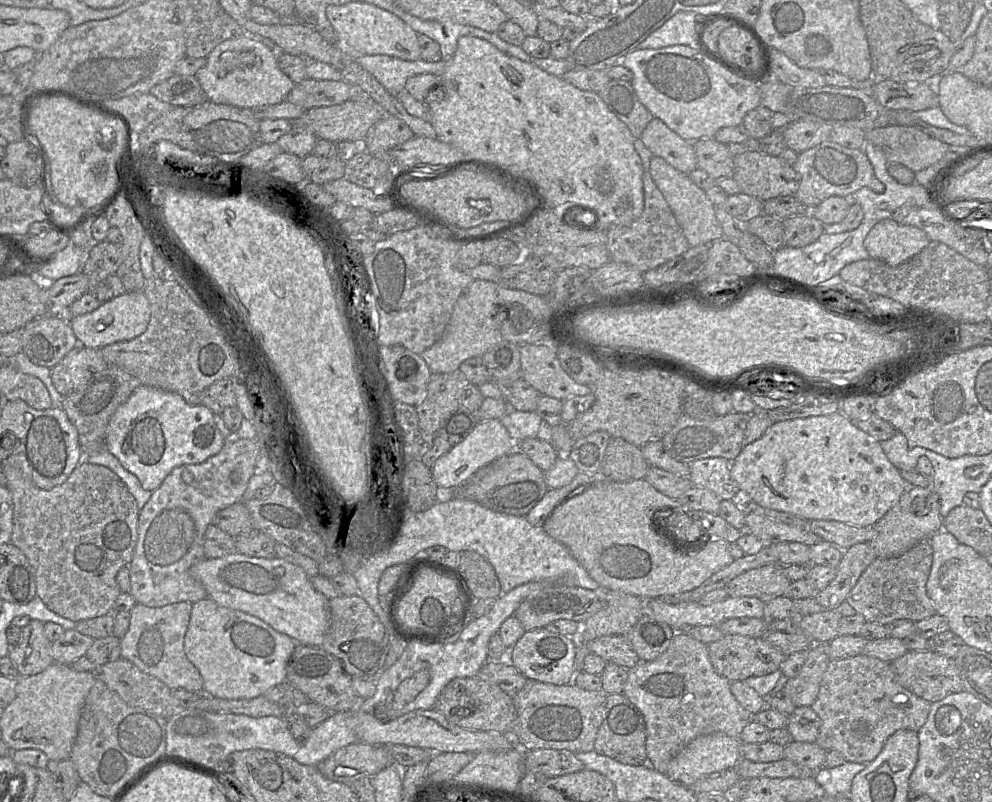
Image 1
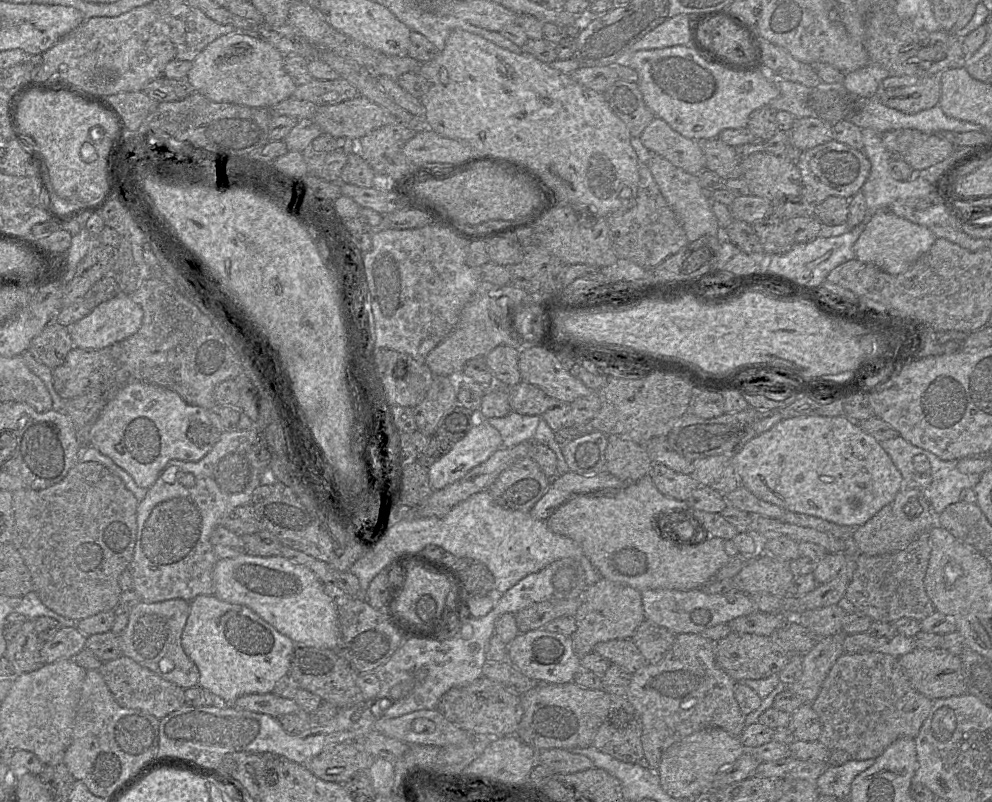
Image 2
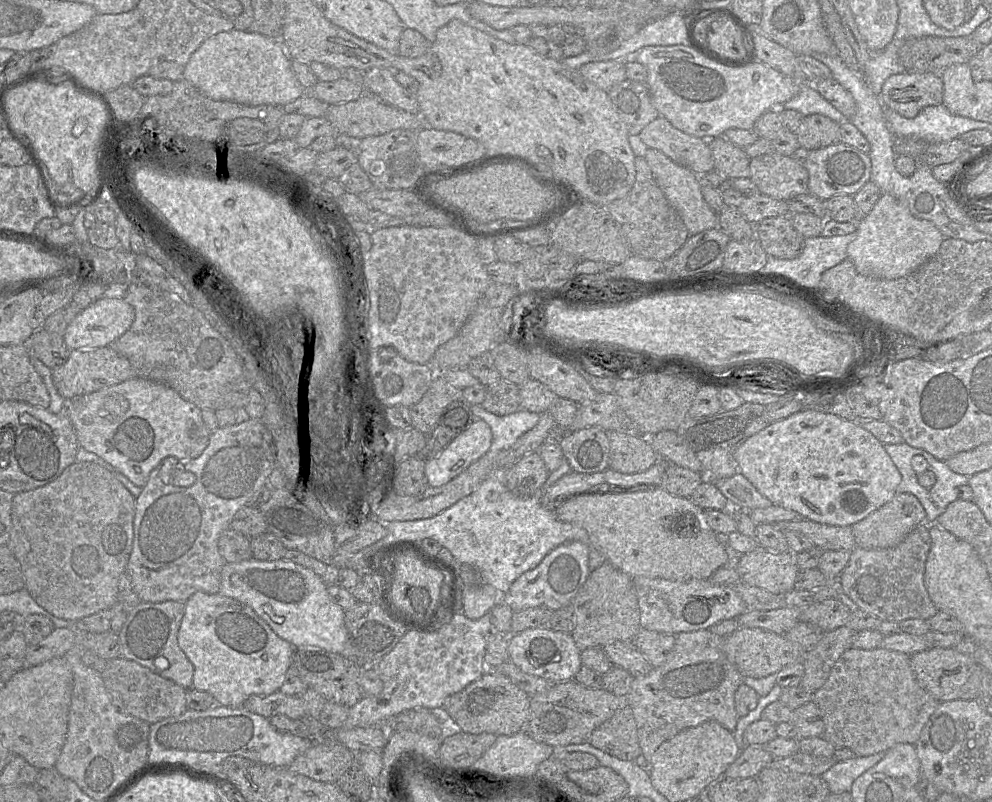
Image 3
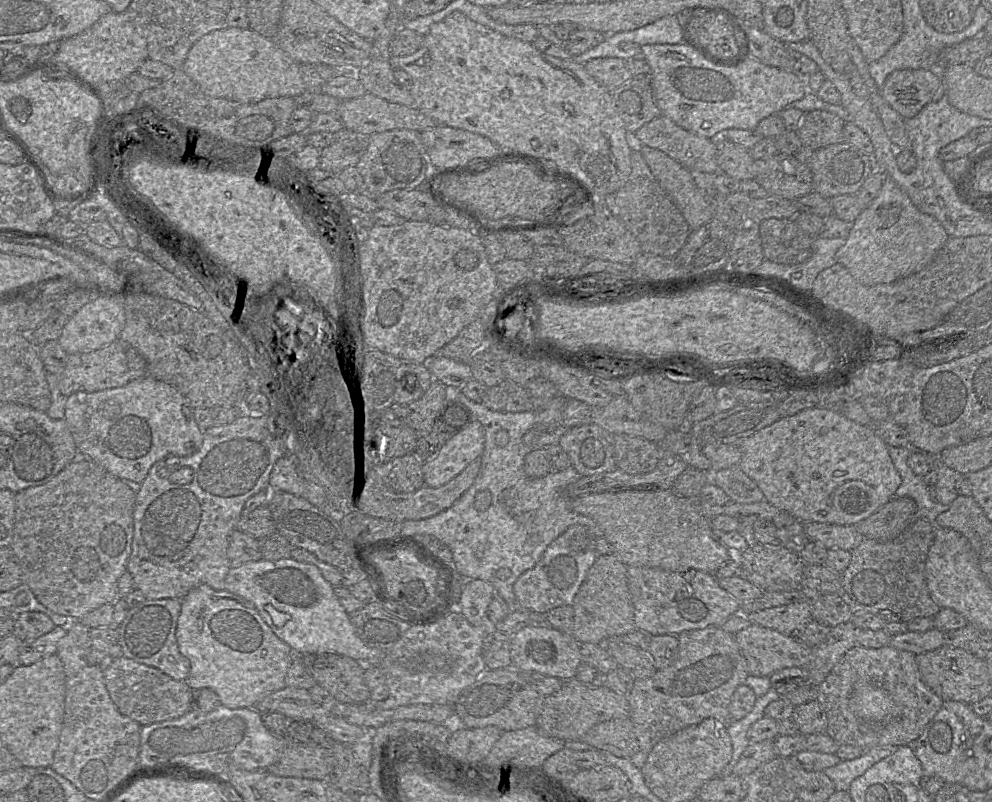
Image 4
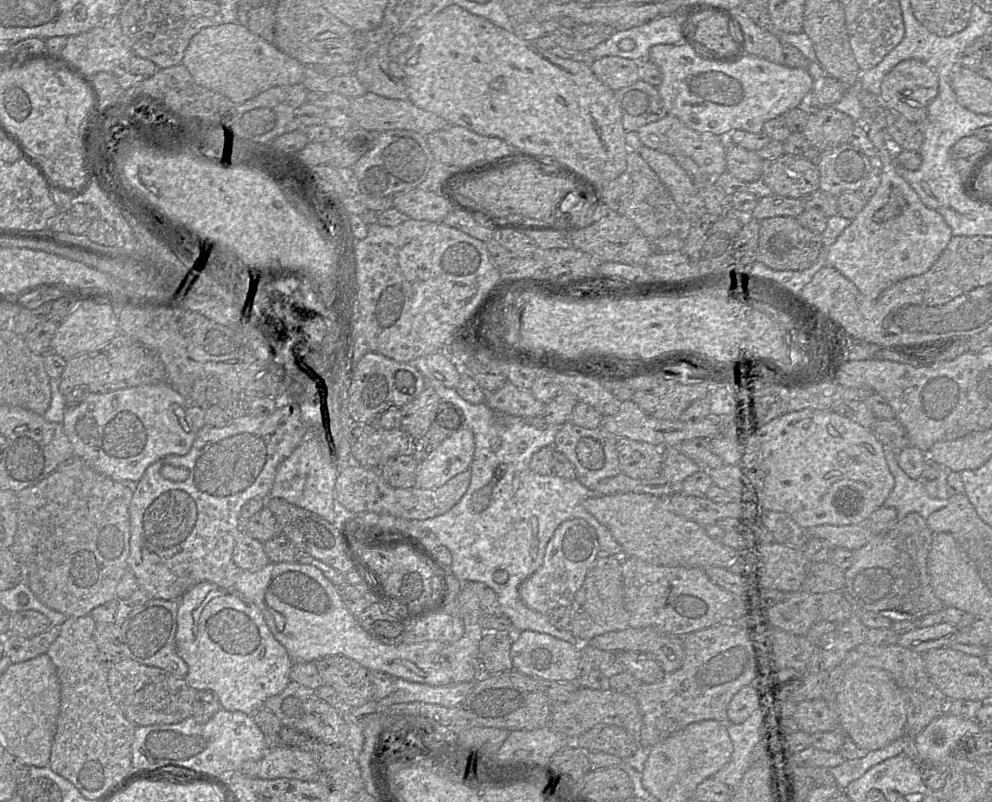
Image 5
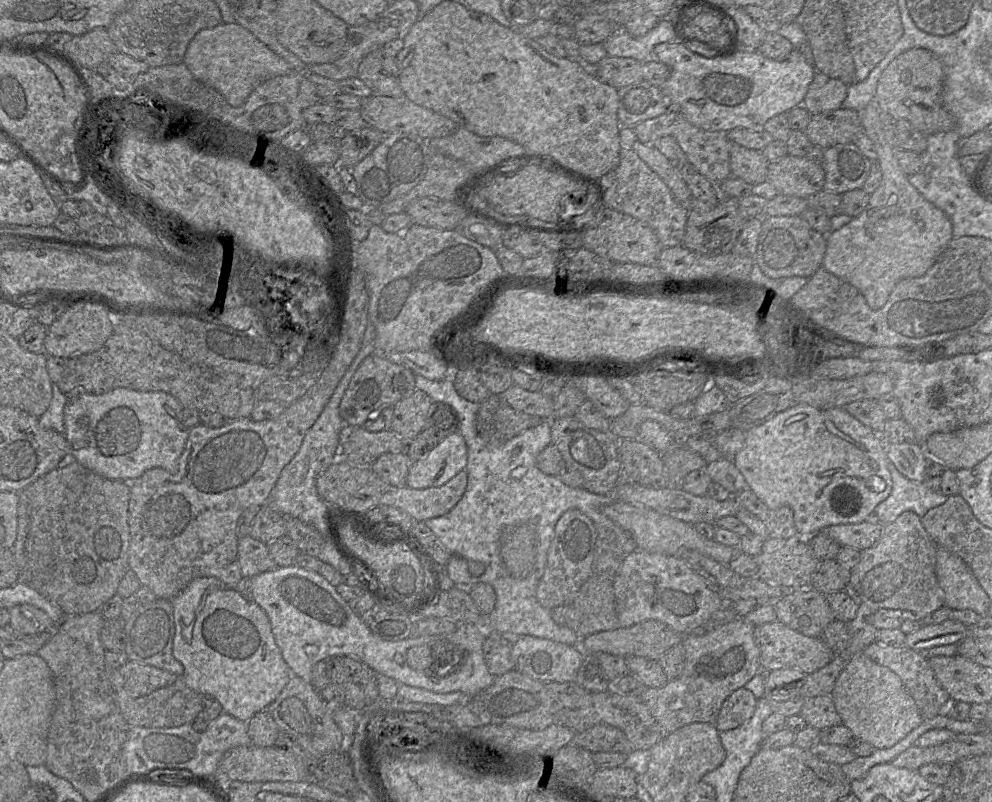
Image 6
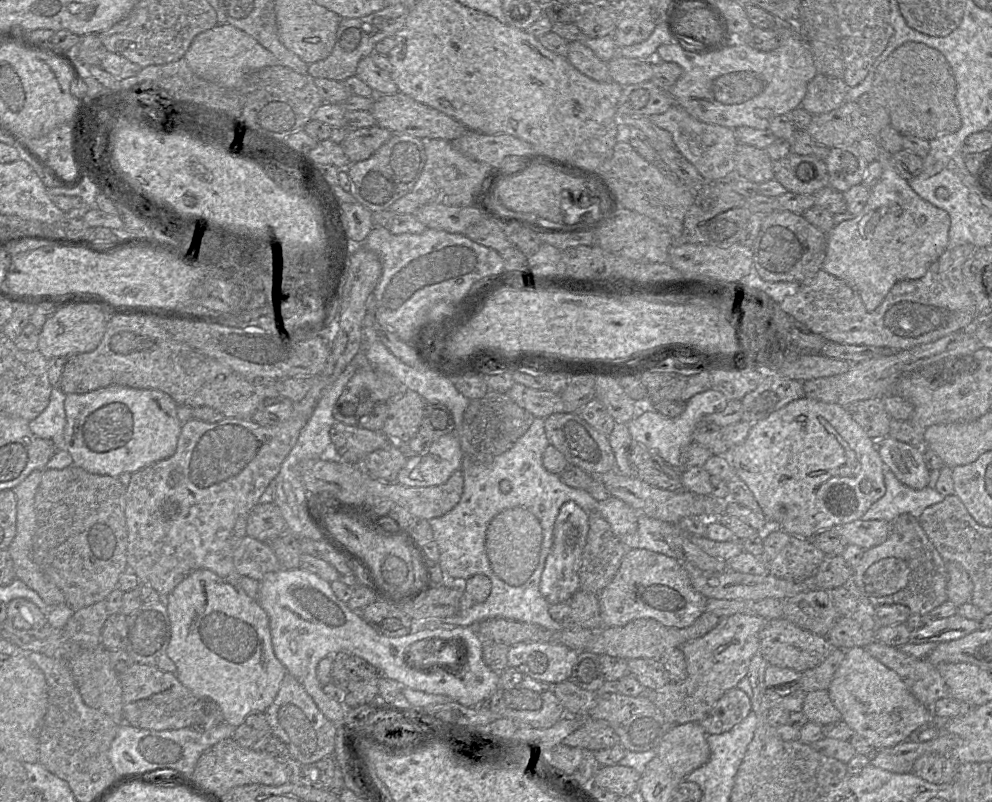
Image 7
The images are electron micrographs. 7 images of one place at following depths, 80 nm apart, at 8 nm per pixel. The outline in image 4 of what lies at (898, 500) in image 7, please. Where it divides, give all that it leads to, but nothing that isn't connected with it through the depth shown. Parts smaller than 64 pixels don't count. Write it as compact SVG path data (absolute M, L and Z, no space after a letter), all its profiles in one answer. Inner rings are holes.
M888 445L888 452L892 459L892 462L901 476L901 484L896 490L893 498L910 497L917 504L917 512L914 515L914 521L918 518L922 518L930 522L935 523L936 517L947 511L951 503L958 497L955 491L955 484L957 481L963 480L964 475L949 468L944 464L939 456L932 456L919 448L911 447L910 445L905 447L895 447ZM912 452L918 452L925 456L929 464L933 464L937 471L938 480L933 486L928 486L924 483L922 476L917 476L907 464L907 459Z

